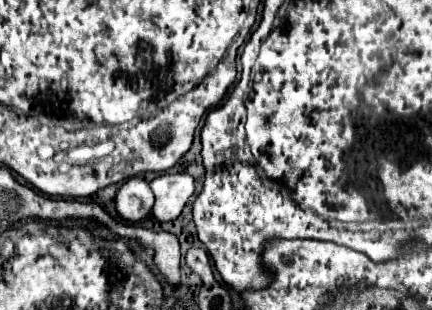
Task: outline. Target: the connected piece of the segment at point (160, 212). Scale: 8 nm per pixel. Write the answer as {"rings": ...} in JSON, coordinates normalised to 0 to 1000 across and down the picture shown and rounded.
{"rings":[[[375,561],[347,587],[361,632],[352,697],[366,716],[407,710],[449,626],[449,574],[440,561]]]}

